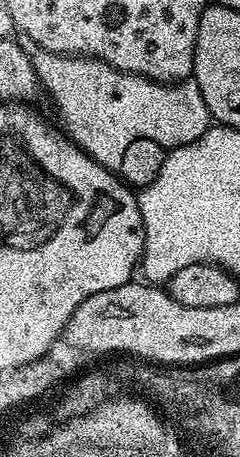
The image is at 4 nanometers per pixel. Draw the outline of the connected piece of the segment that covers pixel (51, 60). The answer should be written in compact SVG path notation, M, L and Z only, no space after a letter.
M23 38L20 44L30 59L43 90L50 93L67 129L67 136L100 166L109 169L109 172L119 172L123 152L135 139L151 139L165 149L176 149L178 146L192 143L211 128L209 108L206 107L205 99L202 98L194 79L177 83L156 82L133 73L112 69L96 58L71 57L68 54L46 51L28 38Z

